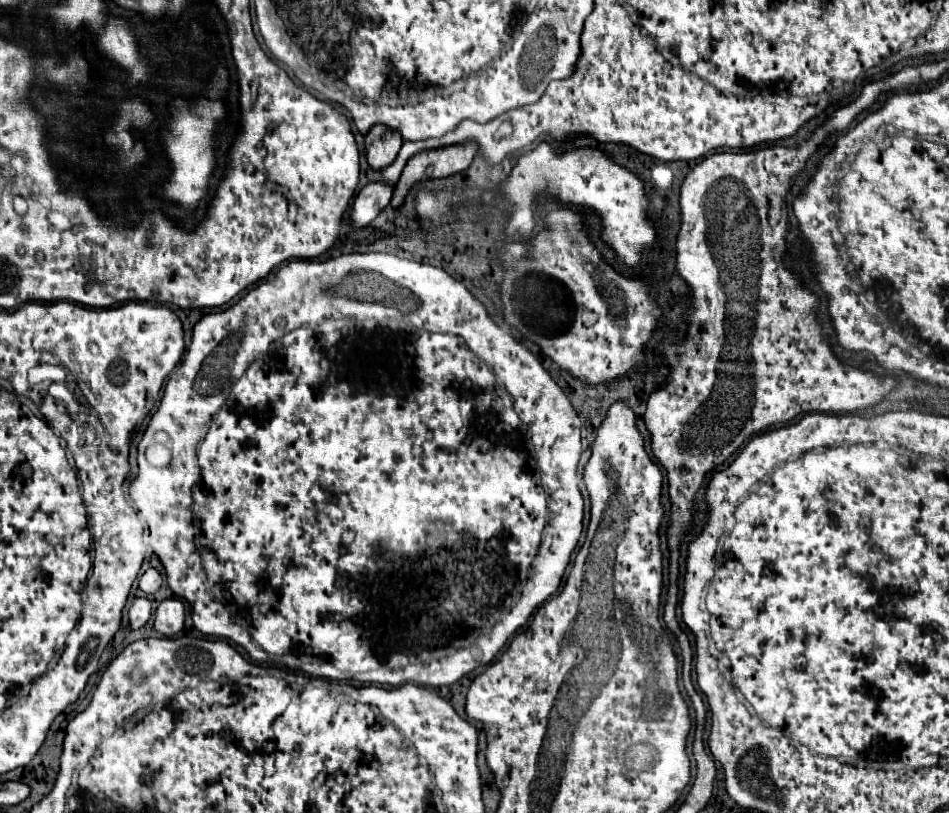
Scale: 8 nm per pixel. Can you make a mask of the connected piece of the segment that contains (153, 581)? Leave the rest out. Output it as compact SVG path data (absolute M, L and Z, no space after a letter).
M154 567L146 569L146 573L140 577L140 589L144 593L154 593L160 589L160 585L162 585L162 575Z

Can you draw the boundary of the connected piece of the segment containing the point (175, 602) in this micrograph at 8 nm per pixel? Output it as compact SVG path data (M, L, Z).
M164 599L158 609L156 609L156 617L154 617L154 629L162 635L176 635L182 631L184 627L184 605L180 599Z

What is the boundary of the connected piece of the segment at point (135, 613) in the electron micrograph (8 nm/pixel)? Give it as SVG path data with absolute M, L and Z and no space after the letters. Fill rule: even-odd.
M136 597L132 607L130 607L130 627L132 629L140 629L142 625L146 625L146 621L150 619L152 613L152 605L148 601L148 597Z

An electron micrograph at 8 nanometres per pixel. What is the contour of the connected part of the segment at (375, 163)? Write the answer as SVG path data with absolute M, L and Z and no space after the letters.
M374 125L366 135L366 157L370 167L384 169L388 167L402 147L400 133L392 131L386 125Z

